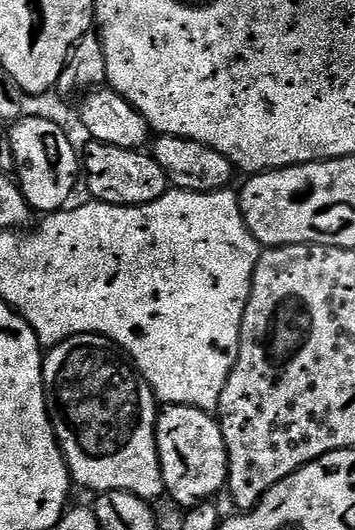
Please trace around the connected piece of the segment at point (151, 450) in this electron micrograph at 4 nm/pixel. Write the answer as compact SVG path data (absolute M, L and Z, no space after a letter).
M77 334L59 346L49 347L42 360L42 384L46 388L46 406L50 410L54 435L66 457L70 477L77 485L79 482L84 489L93 492L132 492L132 496L140 496L148 503L166 494L156 444L159 403L150 385L127 361L115 342L109 342L102 334Z

